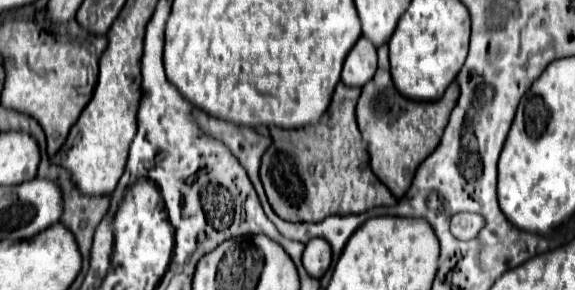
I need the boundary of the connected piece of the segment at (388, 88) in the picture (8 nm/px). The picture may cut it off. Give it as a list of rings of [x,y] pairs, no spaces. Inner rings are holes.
[[[378,69],[374,79],[370,79],[362,87],[362,95],[356,105],[356,119],[358,119],[358,129],[362,133],[362,139],[368,145],[370,153],[370,167],[374,175],[392,191],[396,199],[400,199],[406,189],[410,187],[416,167],[436,149],[440,143],[442,131],[448,123],[450,111],[454,109],[458,101],[458,83],[454,81],[446,93],[432,103],[418,103],[402,97],[398,89],[392,83],[390,71]],[[394,113],[402,113],[394,121]],[[420,139],[420,141],[418,141]]]

